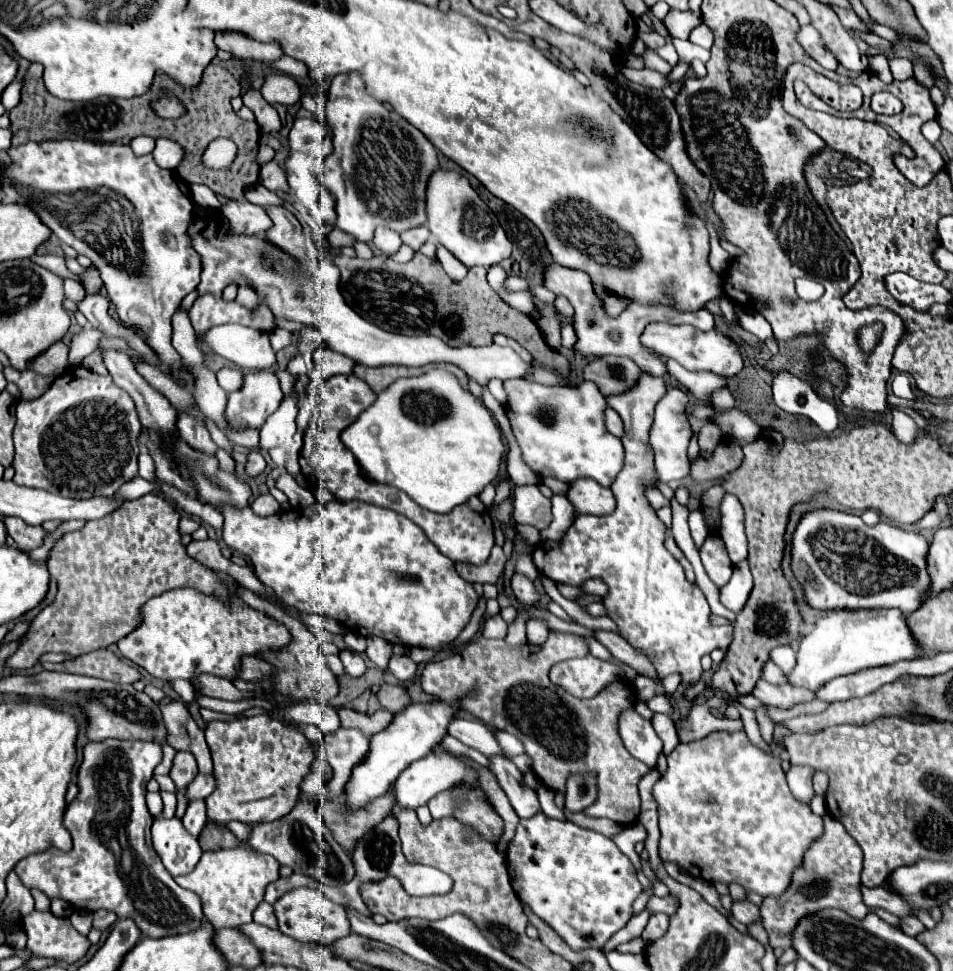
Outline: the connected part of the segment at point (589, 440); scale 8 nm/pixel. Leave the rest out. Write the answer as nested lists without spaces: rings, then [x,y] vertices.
[[[524,379],[504,381],[508,393],[506,415],[512,433],[522,449],[524,463],[540,477],[554,477],[572,483],[580,477],[590,477],[602,487],[610,487],[622,471],[624,449],[622,441],[604,425],[606,399],[590,381],[578,387],[558,387],[528,383]]]

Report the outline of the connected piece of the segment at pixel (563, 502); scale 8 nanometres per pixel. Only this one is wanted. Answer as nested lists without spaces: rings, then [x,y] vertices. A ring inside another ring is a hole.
[[[554,495],[552,497],[552,523],[548,529],[540,531],[540,539],[542,541],[556,541],[560,539],[560,535],[564,535],[564,531],[572,525],[574,519],[574,509],[570,505],[570,501],[564,495]]]

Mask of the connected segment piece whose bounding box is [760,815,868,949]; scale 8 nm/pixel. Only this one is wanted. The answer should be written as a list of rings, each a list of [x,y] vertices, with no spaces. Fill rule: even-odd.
[[[824,815],[824,835],[812,843],[812,849],[804,855],[804,865],[792,877],[792,887],[782,897],[766,897],[760,906],[764,927],[770,946],[787,949],[792,947],[792,933],[800,919],[818,913],[822,909],[842,909],[856,919],[864,919],[868,907],[860,899],[860,873],[862,851],[858,843],[848,835],[842,823],[836,823],[832,815]]]

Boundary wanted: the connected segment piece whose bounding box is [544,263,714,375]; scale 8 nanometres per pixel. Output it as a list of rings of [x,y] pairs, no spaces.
[[[556,263],[546,267],[544,287],[556,295],[564,295],[574,305],[574,311],[576,311],[574,329],[578,335],[578,341],[574,345],[576,351],[580,351],[586,359],[600,357],[600,355],[624,355],[624,357],[630,357],[636,365],[640,365],[640,371],[644,371],[644,373],[652,371],[652,375],[664,375],[666,365],[660,357],[652,355],[650,351],[646,351],[640,345],[640,335],[648,323],[654,323],[654,321],[666,321],[670,325],[688,323],[688,325],[702,329],[702,331],[708,331],[714,327],[714,317],[708,309],[698,309],[696,313],[680,313],[680,311],[672,311],[670,307],[640,307],[638,303],[630,303],[630,309],[622,311],[618,317],[612,319],[604,313],[602,303],[598,303],[598,299],[594,295],[594,287],[590,283],[590,277],[584,271],[566,269],[566,267],[556,265]]]

